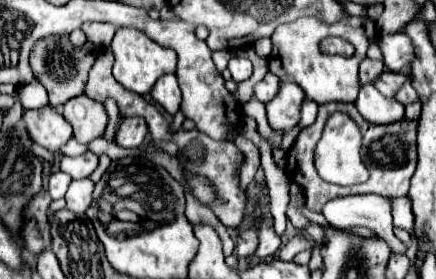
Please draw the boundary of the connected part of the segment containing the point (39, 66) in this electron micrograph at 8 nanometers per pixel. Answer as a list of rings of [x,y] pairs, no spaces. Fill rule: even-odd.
[[[52,35],[50,39],[38,39],[38,43],[34,43],[34,51],[30,53],[30,67],[34,77],[46,87],[50,95],[50,105],[54,109],[64,105],[68,99],[84,93],[84,85],[88,79],[88,71],[94,63],[94,55],[96,55],[96,45],[92,41],[86,41],[82,47],[76,49],[70,43],[68,35],[58,35],[58,37]]]

